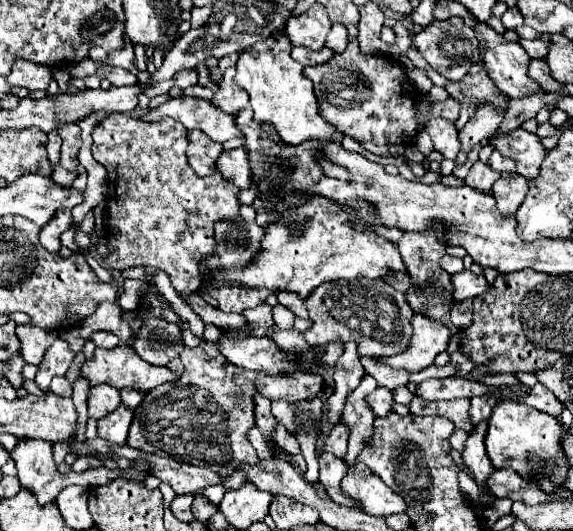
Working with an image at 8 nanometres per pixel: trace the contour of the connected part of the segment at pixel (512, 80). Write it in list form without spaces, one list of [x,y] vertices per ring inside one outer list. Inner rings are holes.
[[[477,22],[475,36],[479,44],[485,46],[485,70],[501,92],[505,92],[511,98],[541,92],[541,88],[527,76],[529,54],[523,50],[521,44],[503,40],[501,34],[497,34],[493,28],[481,22]]]

